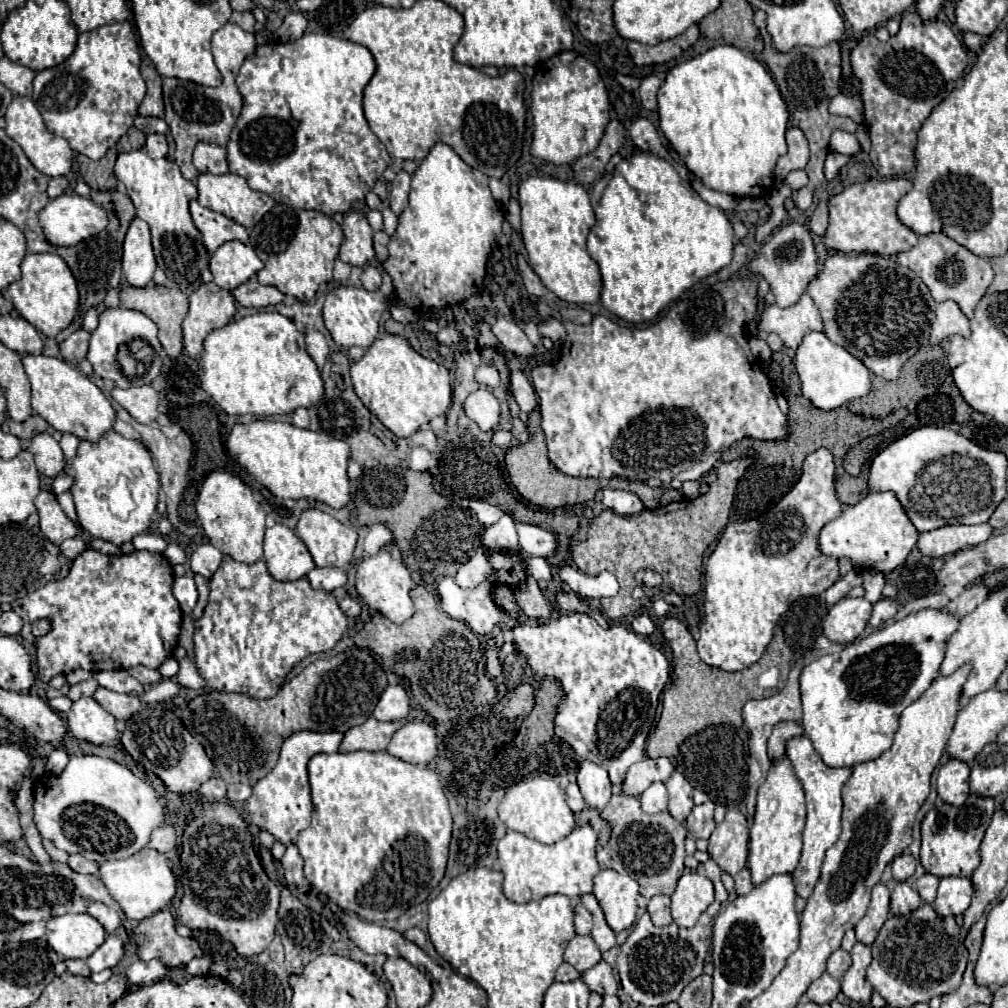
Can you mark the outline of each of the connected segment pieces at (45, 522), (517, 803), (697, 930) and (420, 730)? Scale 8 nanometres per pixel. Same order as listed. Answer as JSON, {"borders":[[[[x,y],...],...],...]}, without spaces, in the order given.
{"borders":[[[[42,490],[34,500],[40,516],[40,530],[52,544],[60,544],[62,540],[74,538],[78,534],[78,526],[64,514],[56,496],[52,492]]],[[[542,776],[524,778],[518,784],[510,786],[504,800],[498,806],[498,816],[510,830],[520,832],[542,844],[554,844],[554,842],[566,838],[576,826],[574,814],[568,808],[560,786],[556,782],[552,782],[550,778],[542,778]]],[[[706,912],[698,918],[694,928],[680,928],[676,924],[658,928],[652,924],[650,916],[644,914],[618,952],[622,990],[644,1006],[666,1006],[668,1002],[678,1000],[684,986],[702,974],[704,958],[712,944],[712,926],[714,920]]],[[[406,722],[394,732],[386,752],[404,762],[426,766],[436,756],[436,730],[426,722]]]]}

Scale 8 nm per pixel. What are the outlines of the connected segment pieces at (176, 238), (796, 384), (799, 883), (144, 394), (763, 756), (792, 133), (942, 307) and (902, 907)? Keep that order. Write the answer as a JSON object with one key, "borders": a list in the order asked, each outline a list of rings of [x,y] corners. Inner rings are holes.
{"borders":[[[[142,150],[118,154],[114,174],[126,186],[126,192],[136,206],[136,216],[148,222],[152,230],[152,246],[158,266],[180,286],[196,284],[200,270],[208,266],[208,254],[202,244],[202,236],[196,230],[188,210],[188,202],[198,196],[196,184],[180,174],[180,168],[174,160],[154,160]]],[[[784,352],[782,356],[782,382],[784,382],[784,396],[788,400],[788,412],[790,412],[790,428],[788,428],[788,436],[784,440],[776,440],[776,442],[762,442],[762,440],[744,440],[742,446],[752,448],[754,450],[754,460],[750,464],[750,468],[746,470],[746,474],[740,478],[738,482],[738,490],[736,490],[736,498],[734,498],[734,506],[732,506],[732,516],[730,516],[730,524],[734,522],[748,522],[760,516],[770,514],[770,510],[792,490],[792,486],[798,482],[800,478],[800,468],[802,462],[808,454],[812,454],[816,448],[824,446],[832,452],[834,456],[834,464],[836,464],[836,492],[838,492],[838,500],[842,504],[856,504],[860,502],[866,494],[868,494],[868,478],[866,476],[850,476],[844,472],[842,468],[842,460],[846,456],[846,452],[856,446],[860,440],[874,436],[878,432],[882,432],[880,422],[876,422],[874,418],[864,418],[858,414],[852,414],[846,406],[840,406],[838,410],[818,410],[810,404],[810,400],[806,400],[800,392],[800,378],[794,370],[794,362],[790,358],[790,354]]],[[[798,736],[792,738],[786,744],[786,756],[790,758],[796,776],[800,778],[800,782],[804,784],[804,792],[806,792],[806,806],[808,806],[808,820],[806,820],[806,828],[804,828],[804,846],[802,846],[802,856],[800,856],[800,870],[794,872],[794,884],[796,884],[796,892],[802,898],[808,898],[818,882],[820,876],[820,868],[822,868],[822,860],[826,850],[838,840],[840,836],[840,814],[842,814],[842,798],[840,798],[840,790],[844,786],[844,782],[850,778],[852,768],[828,768],[820,754],[814,750],[812,742],[806,736]]],[[[134,386],[128,390],[114,388],[112,398],[140,424],[152,424],[158,416],[158,392],[152,386]]],[[[792,668],[786,686],[770,698],[748,700],[742,708],[744,724],[750,730],[750,750],[756,754],[756,760],[762,766],[762,772],[768,774],[770,758],[767,754],[767,742],[772,728],[780,720],[800,720],[802,704],[800,704],[800,684],[798,684],[800,668]]],[[[790,128],[786,132],[786,142],[788,142],[788,152],[776,164],[776,170],[774,170],[776,178],[786,178],[788,172],[802,170],[808,164],[808,140],[802,134],[802,130]]],[[[940,302],[936,304],[936,320],[930,330],[930,344],[940,344],[948,336],[970,336],[968,318],[962,314],[956,302]]],[[[898,882],[896,888],[892,890],[892,896],[890,896],[890,914],[894,914],[894,916],[910,914],[920,904],[922,904],[922,900],[910,884],[908,882]]]]}

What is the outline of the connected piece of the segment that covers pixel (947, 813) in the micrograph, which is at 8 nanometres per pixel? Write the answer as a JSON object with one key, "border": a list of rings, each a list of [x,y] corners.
{"border":[[[970,794],[966,804],[950,806],[940,804],[934,806],[926,818],[922,820],[922,848],[920,862],[926,872],[942,878],[942,876],[970,876],[974,868],[980,864],[980,842],[994,814],[994,800]]]}

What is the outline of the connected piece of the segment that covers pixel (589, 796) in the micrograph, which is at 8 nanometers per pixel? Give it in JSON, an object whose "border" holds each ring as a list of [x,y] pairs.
{"border":[[[584,760],[584,762],[580,762],[576,776],[578,776],[578,786],[580,786],[580,792],[586,800],[586,804],[596,810],[602,810],[612,796],[612,792],[610,792],[612,784],[610,784],[608,772],[602,766],[598,766],[590,760]]]}

